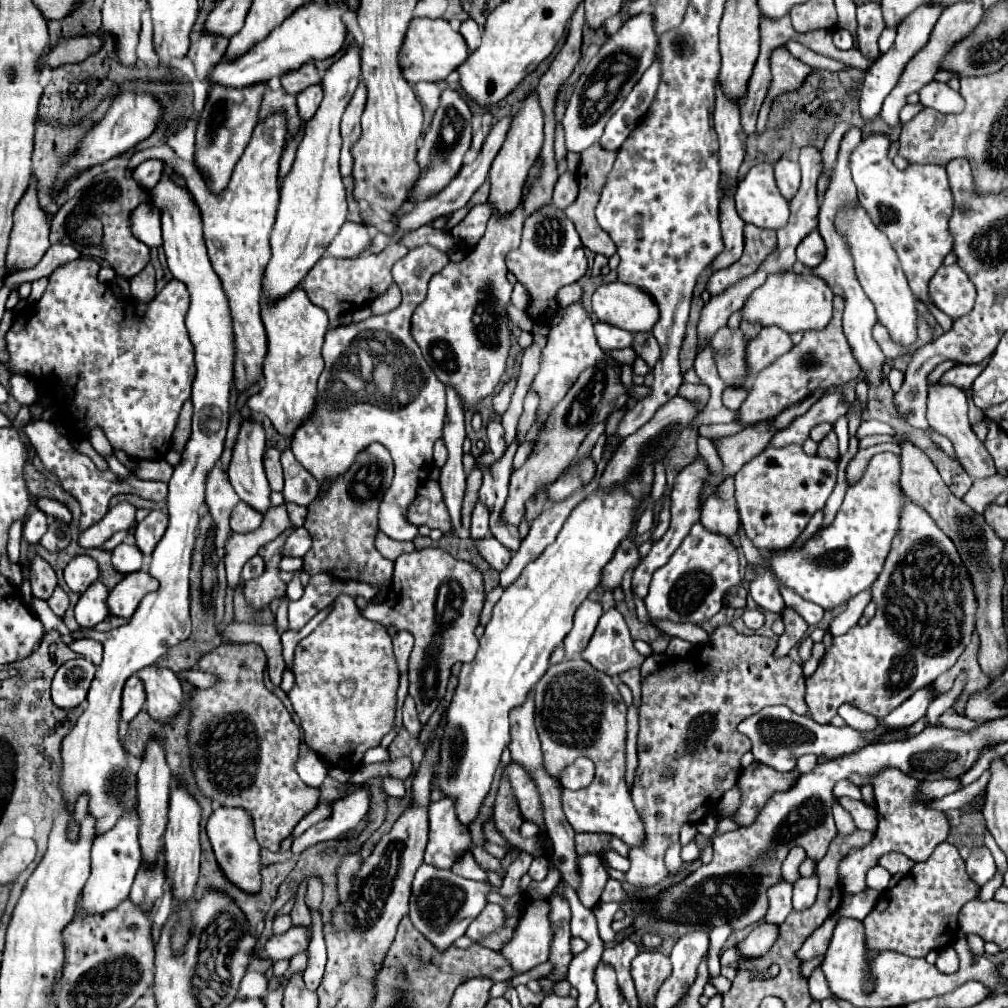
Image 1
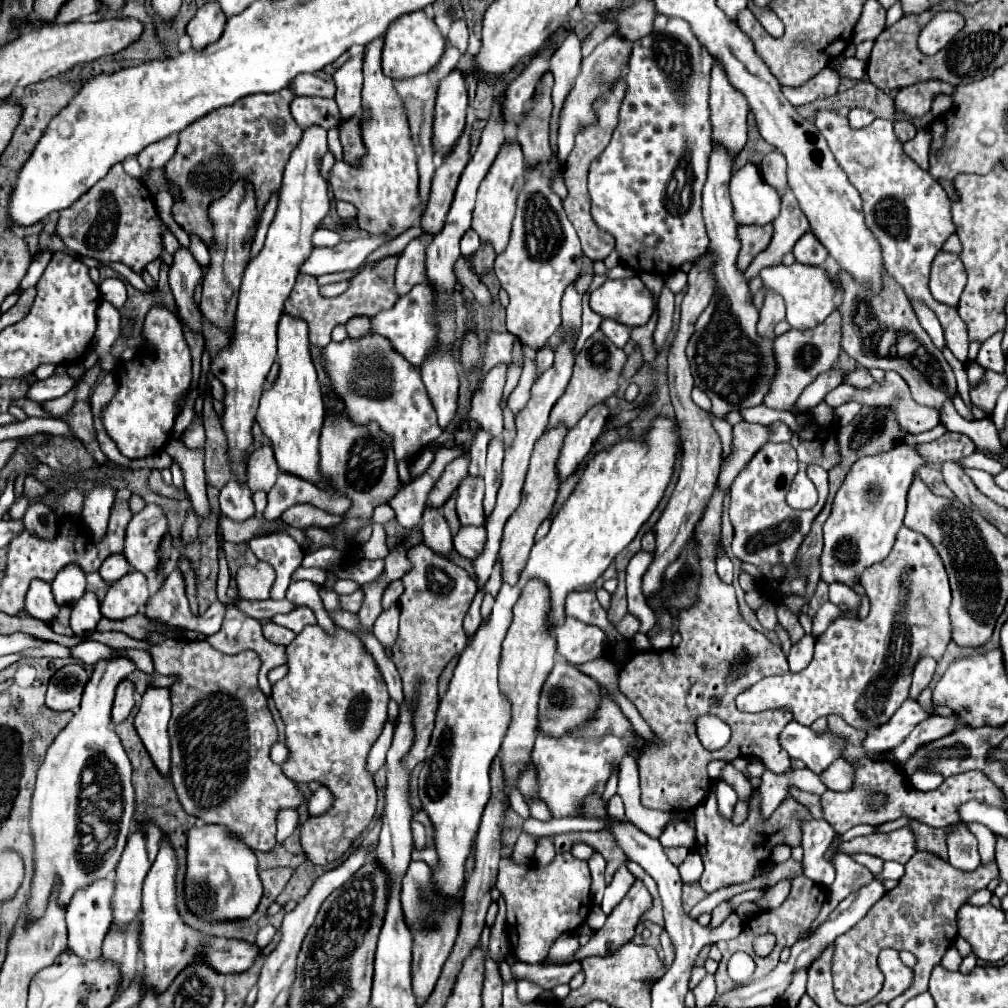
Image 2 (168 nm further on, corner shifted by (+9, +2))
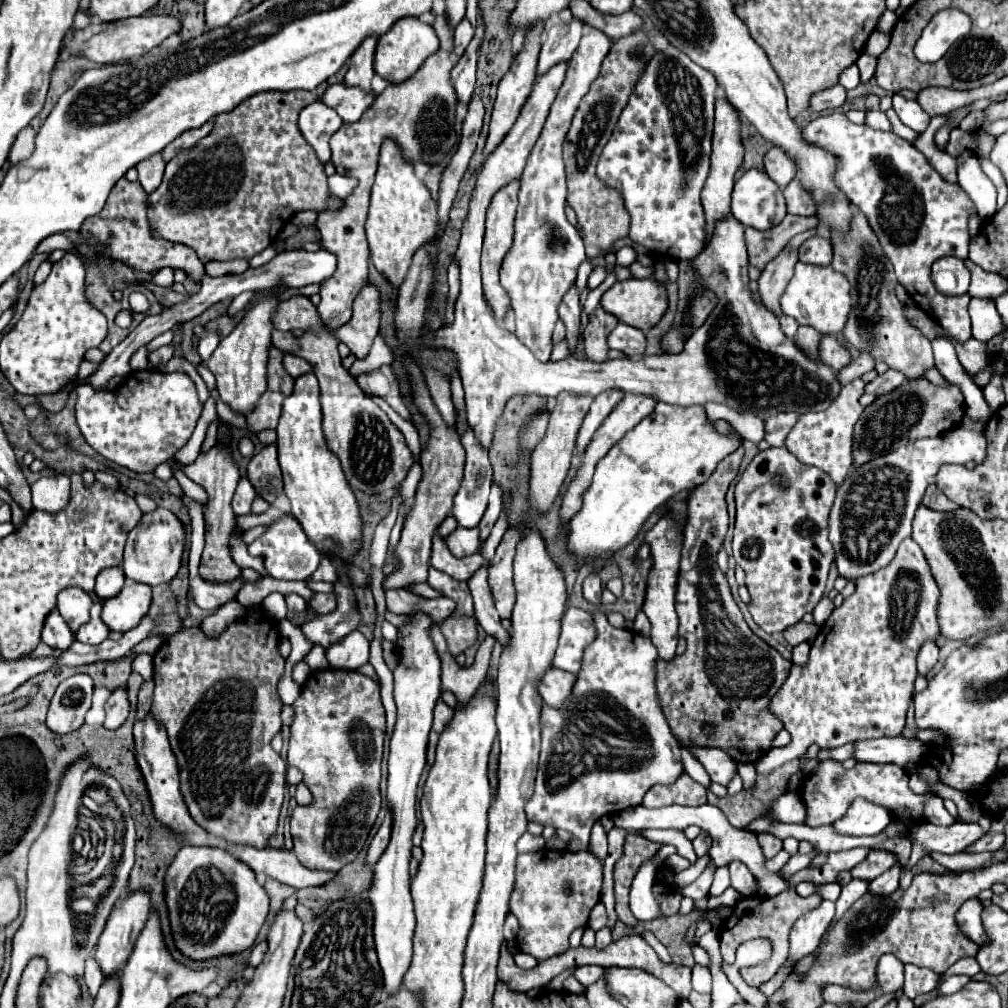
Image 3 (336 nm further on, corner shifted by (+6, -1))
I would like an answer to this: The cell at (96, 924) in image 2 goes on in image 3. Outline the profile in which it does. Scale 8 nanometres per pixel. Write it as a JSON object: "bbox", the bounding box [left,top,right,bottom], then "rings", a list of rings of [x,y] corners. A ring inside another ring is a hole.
{"bbox":[84,955,104,995],"rings":[[[90,955],[90,957],[86,959],[86,963],[84,963],[84,979],[86,979],[88,989],[92,991],[92,995],[96,995],[102,979],[104,979],[104,975],[102,975],[100,965],[98,965],[98,961],[94,959],[94,955]]]}

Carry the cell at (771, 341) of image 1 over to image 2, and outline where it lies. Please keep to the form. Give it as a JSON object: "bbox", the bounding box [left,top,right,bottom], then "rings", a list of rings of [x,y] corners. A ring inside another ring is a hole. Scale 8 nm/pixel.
{"bbox":[757,292,785,338],"rings":[[[765,292],[765,302],[763,302],[761,318],[757,324],[759,334],[767,338],[775,338],[773,328],[783,318],[785,318],[785,302],[781,300],[781,296],[777,296],[775,292]]]}

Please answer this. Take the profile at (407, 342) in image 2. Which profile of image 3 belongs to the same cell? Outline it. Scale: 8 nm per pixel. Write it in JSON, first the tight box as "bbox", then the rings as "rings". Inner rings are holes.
{"bbox":[350,333,394,375],"rings":[[[382,333],[376,335],[372,347],[370,347],[370,353],[364,357],[364,359],[356,359],[352,369],[350,369],[350,375],[360,375],[364,371],[374,371],[376,367],[382,367],[384,363],[392,363],[394,361],[394,353],[392,349],[388,347],[386,339]]]}

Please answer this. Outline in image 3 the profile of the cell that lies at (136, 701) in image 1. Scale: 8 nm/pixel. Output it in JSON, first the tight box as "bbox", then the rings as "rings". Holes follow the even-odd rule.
{"bbox":[104,687,130,729],"rings":[[[118,687],[110,695],[110,699],[104,705],[104,711],[106,711],[104,727],[108,727],[108,729],[118,729],[126,721],[128,711],[130,711],[130,703],[128,703],[128,695],[126,695],[124,687]]]}

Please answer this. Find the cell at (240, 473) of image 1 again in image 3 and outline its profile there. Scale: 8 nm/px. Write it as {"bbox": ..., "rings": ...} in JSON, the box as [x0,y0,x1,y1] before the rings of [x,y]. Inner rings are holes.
{"bbox":[206,285,286,415],"rings":[[[274,285],[262,291],[254,291],[250,299],[250,307],[244,313],[242,321],[234,327],[234,331],[220,341],[212,357],[206,361],[206,367],[214,373],[216,383],[218,383],[218,393],[220,399],[238,415],[250,413],[260,395],[266,391],[268,385],[268,351],[272,347],[272,331],[274,331],[274,321],[272,317],[276,315],[278,305],[282,303],[282,291],[286,291],[286,285]]]}

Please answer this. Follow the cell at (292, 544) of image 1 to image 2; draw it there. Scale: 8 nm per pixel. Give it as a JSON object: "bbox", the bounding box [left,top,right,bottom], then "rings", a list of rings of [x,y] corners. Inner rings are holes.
{"bbox":[249,532,305,600],"rings":[[[273,532],[269,536],[253,538],[249,540],[249,548],[257,560],[273,566],[277,578],[271,588],[271,598],[283,600],[287,586],[291,584],[291,574],[301,566],[305,550],[287,532]]]}

